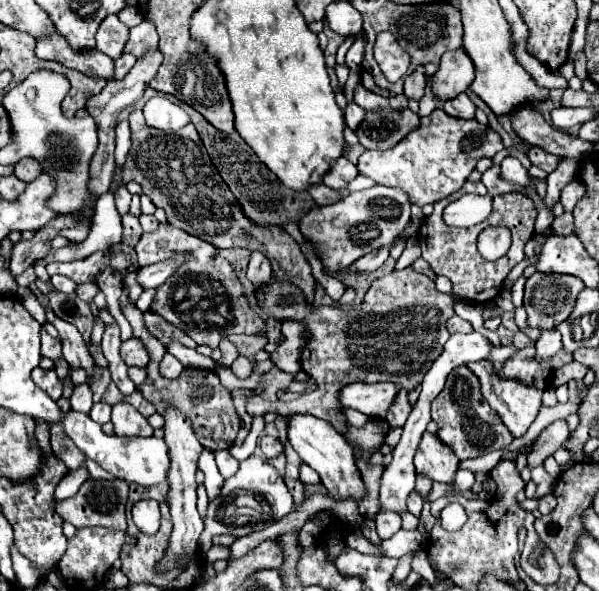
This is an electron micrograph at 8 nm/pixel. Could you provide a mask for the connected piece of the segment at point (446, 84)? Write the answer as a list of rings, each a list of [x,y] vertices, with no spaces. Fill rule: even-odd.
[[[464,47],[446,51],[440,61],[440,71],[434,75],[434,93],[446,101],[466,91],[474,81],[474,63]]]

